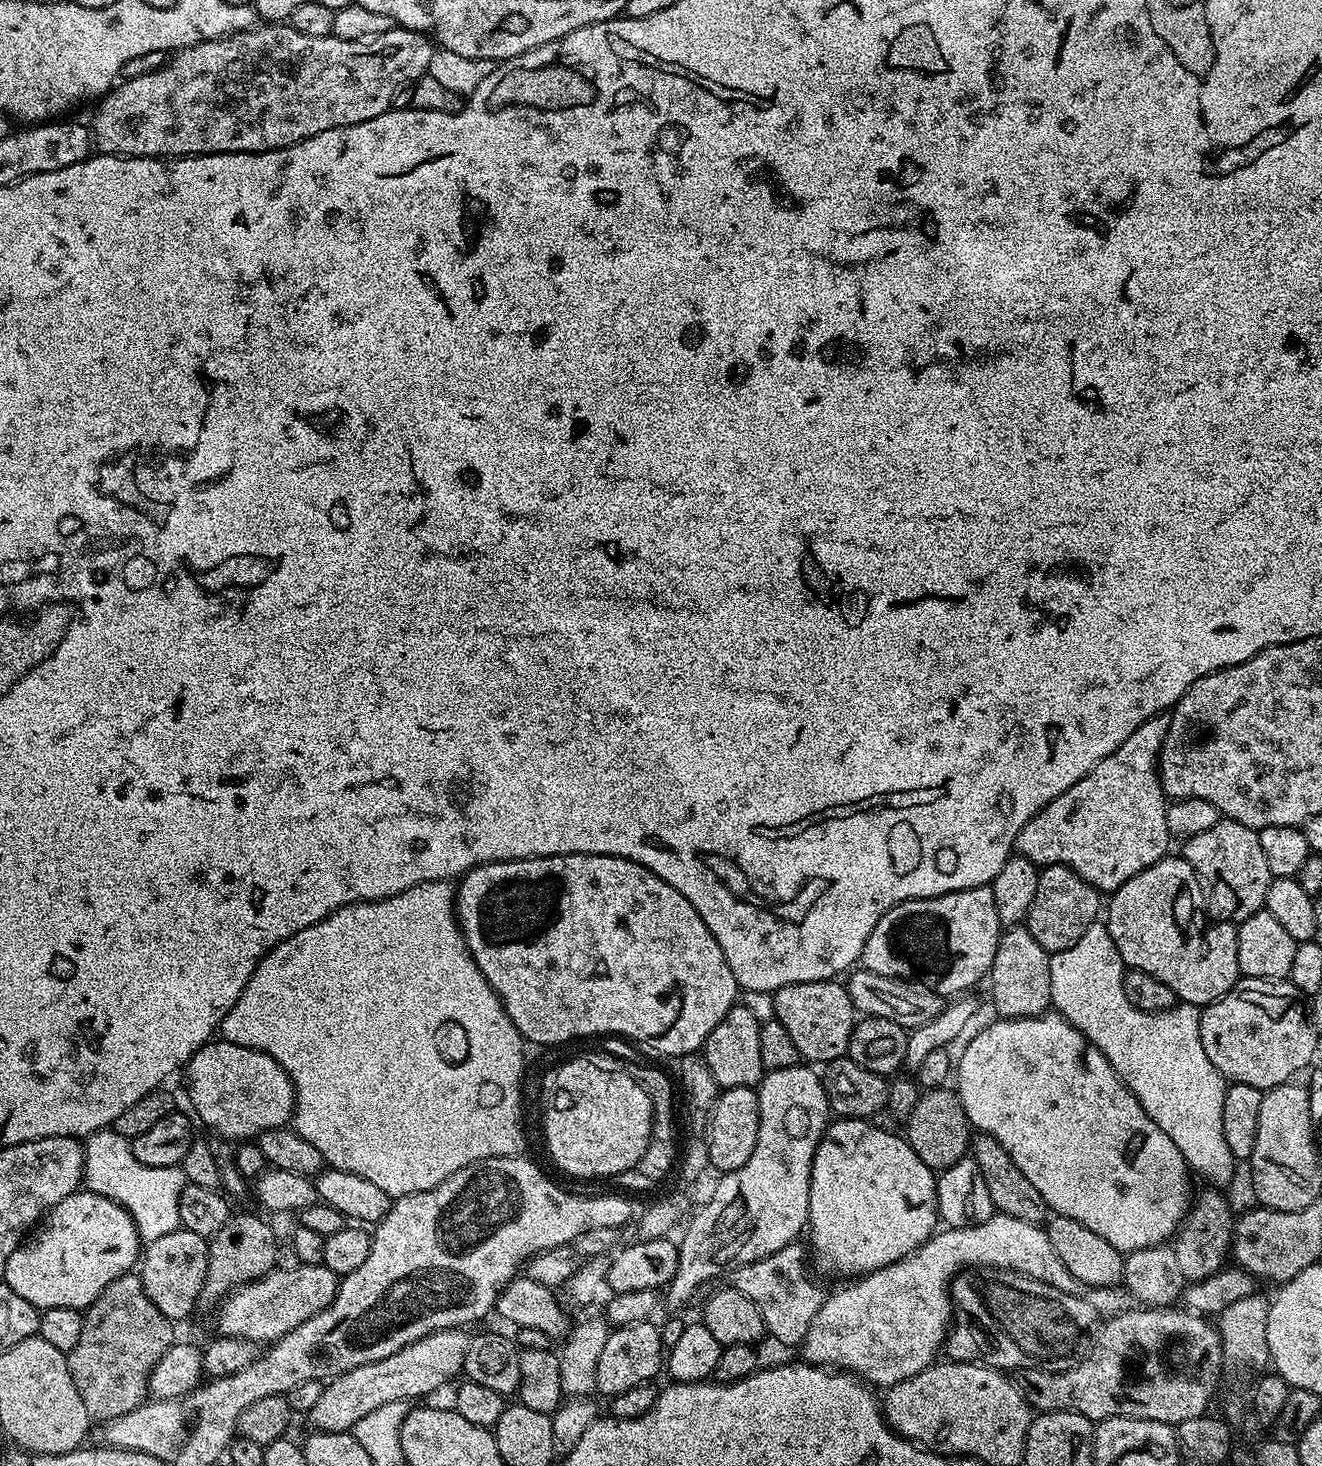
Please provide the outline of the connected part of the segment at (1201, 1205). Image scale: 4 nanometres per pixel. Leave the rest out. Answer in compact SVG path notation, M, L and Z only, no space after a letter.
M1205 1187L1205 1192L1195 1197L1194 1203L1189 1207L1188 1212L1184 1216L1184 1221L1180 1223L1176 1229L1174 1239L1170 1246L1174 1250L1174 1258L1178 1258L1178 1270L1182 1270L1185 1281L1195 1282L1197 1280L1205 1280L1210 1278L1221 1268L1229 1263L1230 1253L1232 1250L1232 1234L1234 1231L1234 1213L1230 1205L1228 1205L1227 1195L1223 1191L1217 1190L1215 1187Z

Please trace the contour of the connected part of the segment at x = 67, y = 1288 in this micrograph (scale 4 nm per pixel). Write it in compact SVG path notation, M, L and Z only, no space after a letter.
M77 1190L48 1209L39 1227L29 1231L26 1238L17 1244L14 1254L10 1254L6 1262L2 1280L10 1286L10 1290L14 1290L14 1294L26 1298L26 1302L30 1302L35 1308L43 1310L66 1306L86 1310L98 1298L98 1294L102 1294L102 1290L110 1286L110 1282L133 1271L141 1255L142 1241L136 1233L132 1215L115 1200L102 1194Z

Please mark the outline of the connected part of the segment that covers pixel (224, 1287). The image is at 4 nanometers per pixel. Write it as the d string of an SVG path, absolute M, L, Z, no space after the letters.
M229 1215L226 1226L208 1240L208 1273L202 1293L205 1301L219 1302L242 1285L262 1278L276 1268L276 1232L263 1220L265 1217L260 1216Z

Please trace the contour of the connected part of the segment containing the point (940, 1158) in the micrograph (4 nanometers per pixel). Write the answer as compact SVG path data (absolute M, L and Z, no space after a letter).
M951 1087L930 1088L921 1091L914 1114L906 1121L908 1145L926 1162L926 1166L939 1174L965 1159L970 1152L970 1125L960 1097Z

